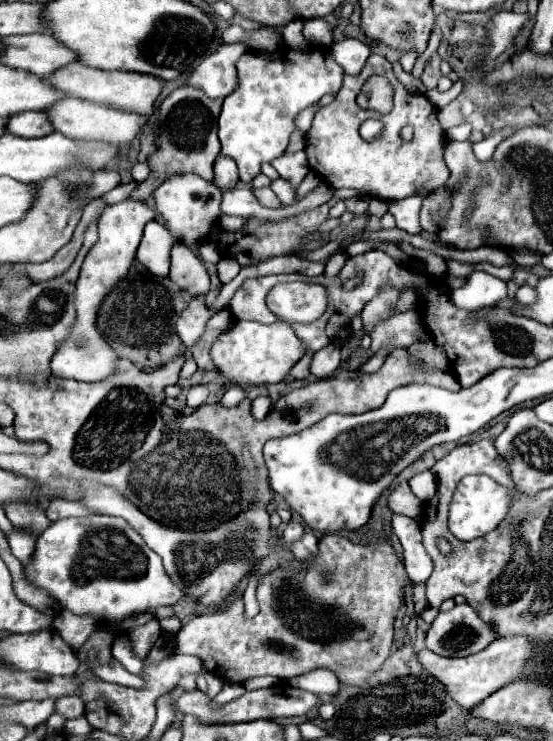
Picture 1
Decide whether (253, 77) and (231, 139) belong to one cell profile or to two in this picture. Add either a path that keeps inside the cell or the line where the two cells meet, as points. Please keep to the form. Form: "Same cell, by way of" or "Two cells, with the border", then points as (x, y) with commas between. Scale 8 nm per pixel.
Same cell, by way of (246, 93), (232, 138)

